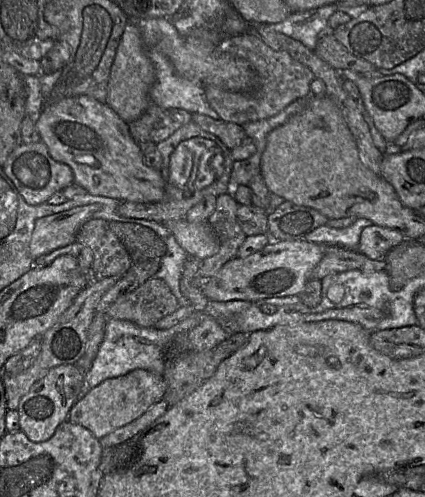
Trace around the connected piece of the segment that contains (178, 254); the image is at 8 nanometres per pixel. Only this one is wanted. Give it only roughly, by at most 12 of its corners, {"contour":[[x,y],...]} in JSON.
{"contour":[[172,233],[155,277],[168,284],[181,306],[191,305],[180,288],[189,256]]}

